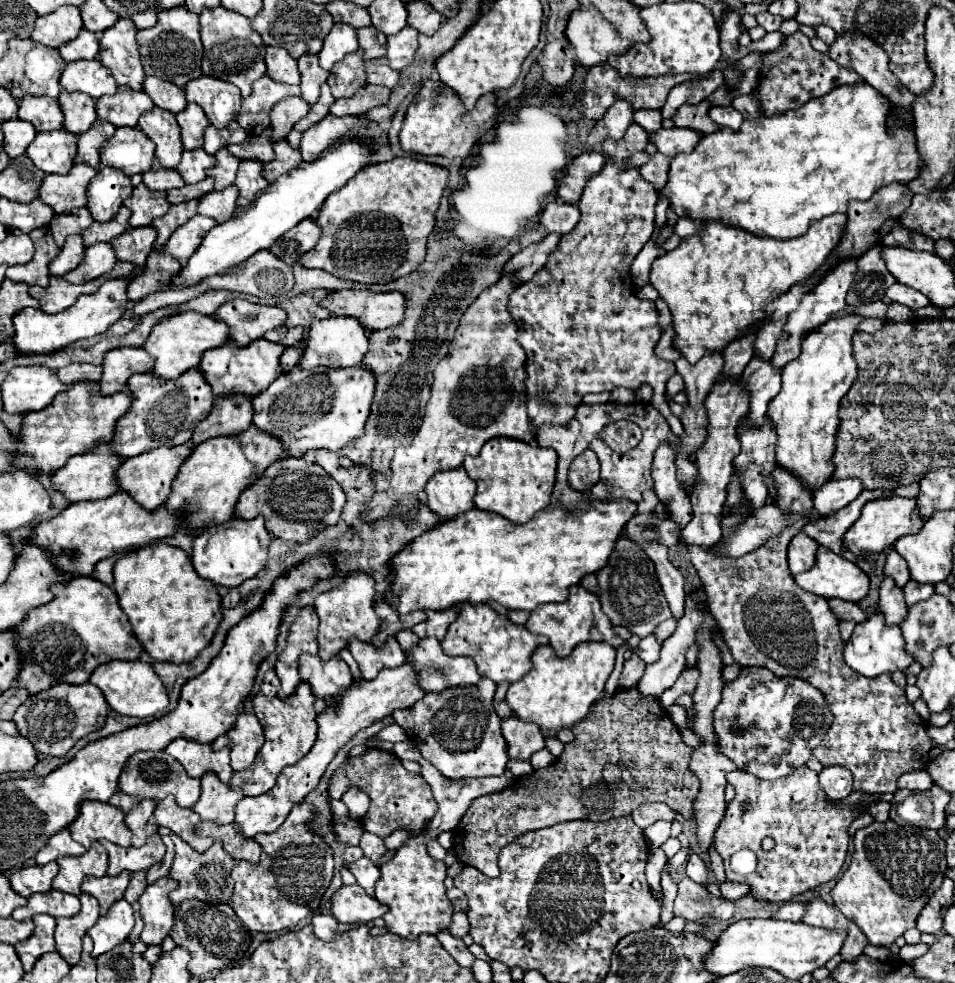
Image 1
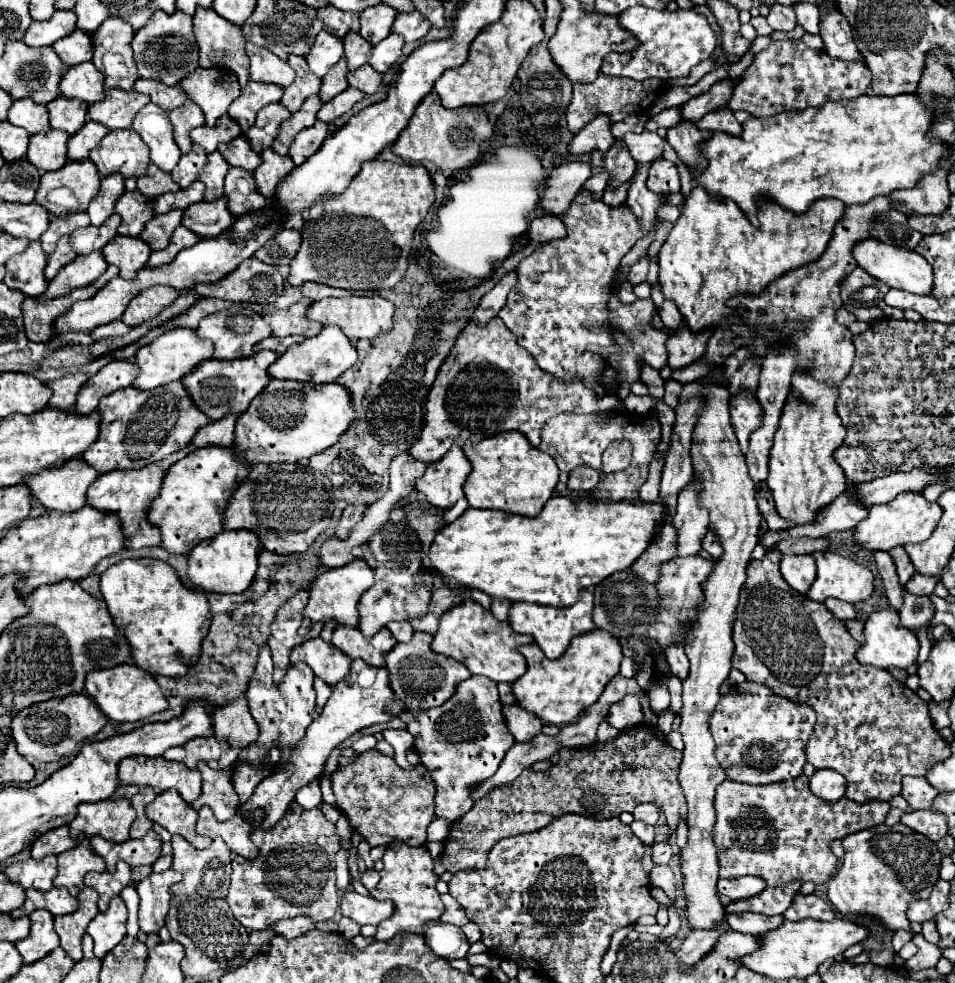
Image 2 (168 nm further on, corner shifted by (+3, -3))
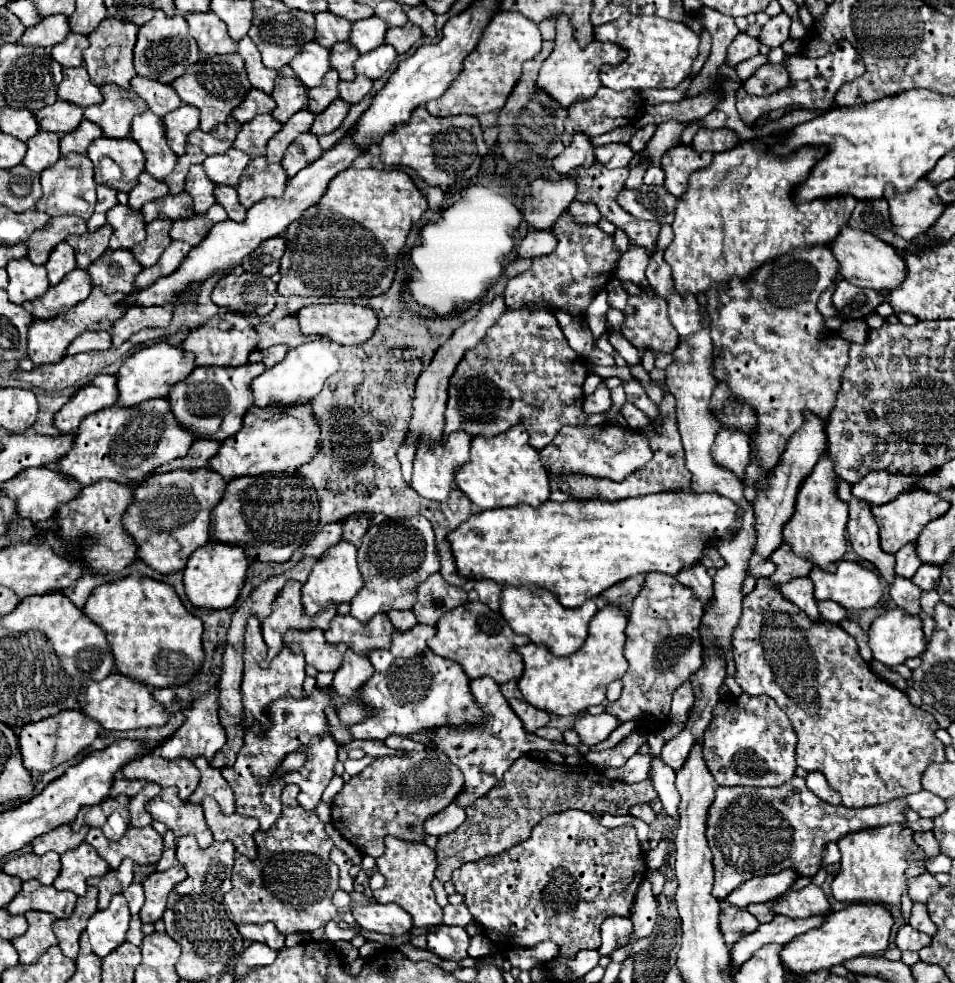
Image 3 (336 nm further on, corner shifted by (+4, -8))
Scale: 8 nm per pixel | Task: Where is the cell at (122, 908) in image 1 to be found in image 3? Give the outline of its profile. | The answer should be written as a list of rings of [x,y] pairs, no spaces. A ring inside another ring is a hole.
[[[122,894],[112,896],[110,904],[106,910],[98,910],[90,920],[88,920],[88,936],[90,944],[96,956],[104,958],[108,956],[114,948],[118,948],[126,938],[130,922],[130,910],[126,904],[126,898]]]

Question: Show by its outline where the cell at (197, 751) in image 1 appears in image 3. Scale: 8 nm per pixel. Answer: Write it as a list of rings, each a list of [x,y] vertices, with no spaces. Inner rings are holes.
[[[218,688],[196,696],[196,700],[192,700],[192,706],[184,708],[184,716],[186,716],[184,724],[172,734],[172,738],[168,738],[160,746],[160,756],[166,758],[166,760],[174,760],[174,758],[194,760],[198,756],[204,756],[206,760],[212,760],[214,754],[226,744],[224,728],[218,720]]]

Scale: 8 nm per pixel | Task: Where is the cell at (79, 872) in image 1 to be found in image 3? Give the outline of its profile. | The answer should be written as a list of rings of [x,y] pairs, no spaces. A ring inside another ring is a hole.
[[[84,842],[62,854],[62,870],[54,882],[54,888],[72,890],[76,896],[84,896],[86,880],[90,876],[104,876],[108,870],[108,864],[98,856],[98,852]]]

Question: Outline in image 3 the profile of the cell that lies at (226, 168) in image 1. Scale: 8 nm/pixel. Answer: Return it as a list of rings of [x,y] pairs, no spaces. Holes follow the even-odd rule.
[[[200,164],[192,166],[186,178],[186,192],[194,200],[194,214],[208,212],[208,208],[216,202],[212,196],[212,190],[214,190],[214,184],[206,178],[204,168]]]

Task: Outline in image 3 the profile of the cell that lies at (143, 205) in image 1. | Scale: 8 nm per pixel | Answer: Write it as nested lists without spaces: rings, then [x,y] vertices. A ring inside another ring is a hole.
[[[116,204],[108,212],[108,224],[114,228],[114,234],[110,238],[112,250],[130,250],[146,236],[146,224],[142,220],[142,214],[122,204]]]

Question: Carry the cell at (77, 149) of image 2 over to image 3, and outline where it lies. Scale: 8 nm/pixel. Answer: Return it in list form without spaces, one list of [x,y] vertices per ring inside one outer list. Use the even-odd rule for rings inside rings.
[[[82,120],[80,126],[72,132],[72,134],[64,134],[60,140],[60,152],[62,156],[70,154],[70,152],[78,152],[84,154],[88,144],[94,142],[96,138],[102,136],[102,128],[90,120]]]

